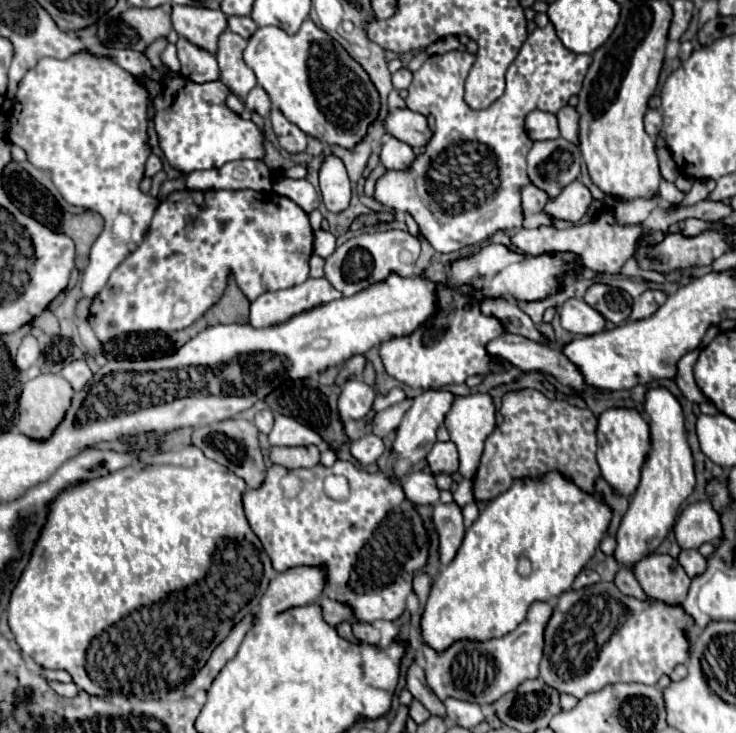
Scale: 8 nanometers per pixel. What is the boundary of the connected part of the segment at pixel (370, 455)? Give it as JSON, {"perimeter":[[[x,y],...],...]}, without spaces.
{"perimeter":[[[370,433],[370,435],[364,435],[360,439],[356,439],[350,447],[352,451],[352,457],[360,463],[360,465],[372,465],[376,463],[376,459],[384,453],[384,443],[378,435]]]}

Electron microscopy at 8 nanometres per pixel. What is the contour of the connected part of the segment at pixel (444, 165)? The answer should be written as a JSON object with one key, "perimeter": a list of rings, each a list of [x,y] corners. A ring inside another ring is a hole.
{"perimeter":[[[548,23],[542,29],[534,29],[528,39],[524,41],[520,55],[512,61],[506,73],[506,91],[500,99],[496,99],[488,109],[472,109],[464,101],[464,81],[470,73],[474,63],[474,55],[468,51],[448,51],[444,55],[432,55],[426,63],[414,73],[414,79],[408,87],[408,109],[420,115],[434,115],[436,125],[432,139],[428,141],[424,153],[416,155],[414,163],[404,171],[386,171],[374,189],[374,199],[388,209],[410,213],[422,233],[428,233],[428,213],[436,219],[438,227],[434,235],[422,235],[436,251],[452,253],[466,245],[476,245],[496,231],[510,231],[522,229],[524,209],[522,209],[522,195],[520,191],[530,183],[526,173],[526,155],[532,147],[532,141],[526,135],[524,119],[534,109],[544,109],[550,113],[558,113],[572,95],[578,95],[582,89],[584,75],[588,71],[592,57],[590,55],[576,55],[568,51],[562,41],[556,37],[554,27]]]}

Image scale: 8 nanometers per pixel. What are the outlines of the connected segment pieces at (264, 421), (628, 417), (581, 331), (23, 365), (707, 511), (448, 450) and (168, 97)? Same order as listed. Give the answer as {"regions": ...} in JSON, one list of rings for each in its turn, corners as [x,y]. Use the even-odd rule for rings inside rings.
{"regions":[[[[264,409],[264,411],[256,413],[256,417],[254,417],[254,425],[256,425],[258,431],[262,431],[262,433],[270,433],[272,423],[274,423],[274,419],[272,419],[270,409]]],[[[612,407],[598,415],[598,465],[602,477],[620,495],[632,495],[640,483],[640,467],[650,449],[650,431],[642,413],[634,407]]],[[[568,299],[560,309],[562,327],[578,335],[594,335],[606,329],[604,317],[596,313],[584,299]]],[[[26,335],[22,339],[22,345],[18,347],[18,355],[16,355],[16,367],[20,371],[26,371],[28,367],[32,367],[36,363],[36,359],[40,357],[40,347],[34,335]]],[[[696,501],[696,503],[690,503],[674,521],[674,527],[672,527],[672,533],[676,537],[676,543],[682,547],[682,549],[698,549],[702,543],[706,541],[714,541],[720,537],[720,521],[716,517],[716,511],[712,509],[712,505],[708,501]]],[[[452,441],[436,443],[426,459],[428,459],[432,475],[440,475],[440,473],[452,475],[458,471],[458,465],[460,465],[458,451],[456,451],[456,445]]],[[[166,71],[162,77],[162,91],[154,97],[154,129],[158,135],[158,145],[164,151],[170,167],[192,173],[200,169],[222,167],[236,159],[262,159],[264,133],[254,121],[244,121],[238,113],[230,111],[226,97],[230,89],[220,81],[194,83],[182,77],[178,71]]]]}

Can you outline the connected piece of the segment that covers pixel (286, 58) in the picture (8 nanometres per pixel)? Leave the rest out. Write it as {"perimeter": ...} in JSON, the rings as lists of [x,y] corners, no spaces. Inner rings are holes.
{"perimeter":[[[306,19],[294,35],[288,35],[280,27],[258,27],[244,49],[244,63],[254,71],[258,85],[288,121],[298,125],[306,135],[324,139],[330,145],[352,149],[378,115],[380,101],[370,77],[312,19]]]}

